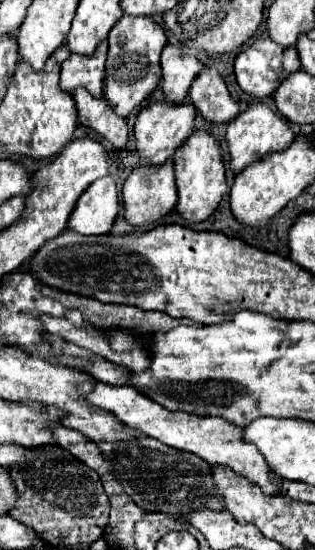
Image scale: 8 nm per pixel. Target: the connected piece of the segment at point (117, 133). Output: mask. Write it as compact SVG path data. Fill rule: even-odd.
M77 88L73 100L79 112L79 124L99 132L105 140L111 142L113 150L123 150L127 144L127 124L117 116L105 98L93 98L87 90Z

